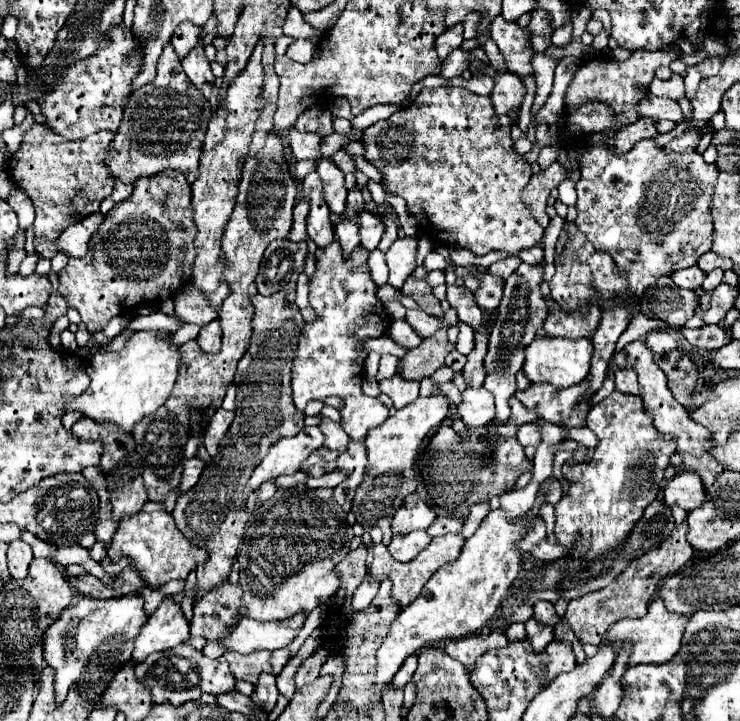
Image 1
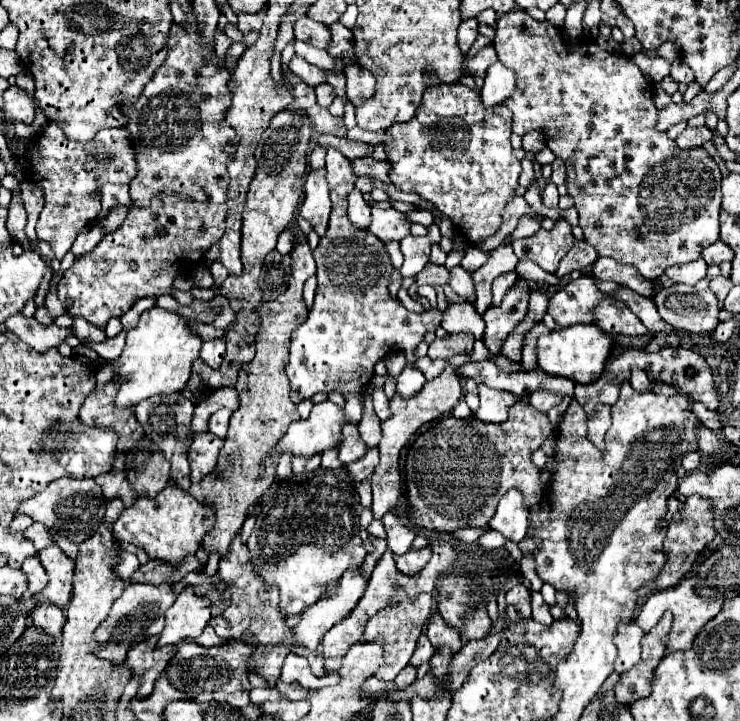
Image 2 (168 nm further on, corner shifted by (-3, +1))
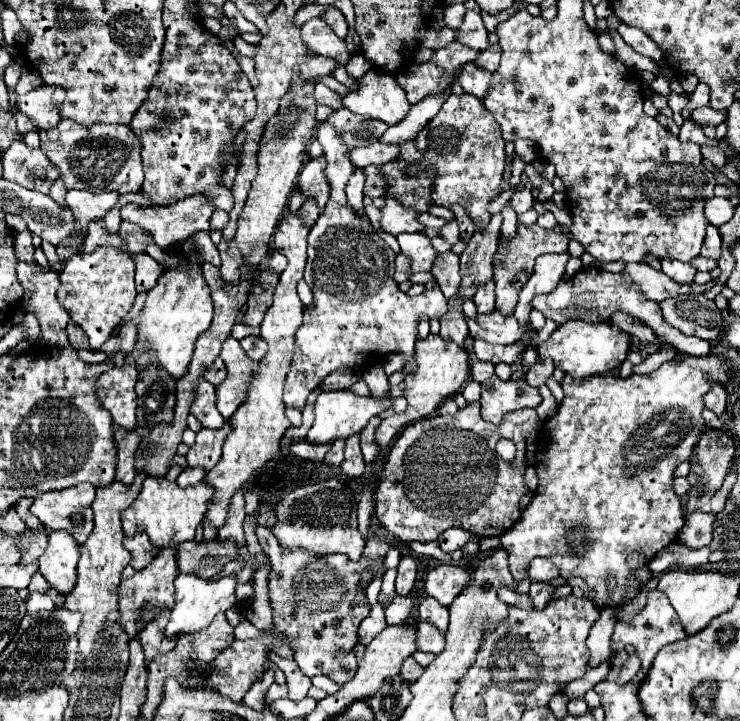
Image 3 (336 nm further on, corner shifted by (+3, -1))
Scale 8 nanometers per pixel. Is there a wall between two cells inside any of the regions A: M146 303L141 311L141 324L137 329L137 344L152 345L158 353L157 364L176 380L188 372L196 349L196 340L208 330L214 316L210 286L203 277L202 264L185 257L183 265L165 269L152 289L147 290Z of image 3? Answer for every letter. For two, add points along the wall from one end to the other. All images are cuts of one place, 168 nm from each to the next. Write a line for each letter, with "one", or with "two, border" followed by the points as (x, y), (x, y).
A: one

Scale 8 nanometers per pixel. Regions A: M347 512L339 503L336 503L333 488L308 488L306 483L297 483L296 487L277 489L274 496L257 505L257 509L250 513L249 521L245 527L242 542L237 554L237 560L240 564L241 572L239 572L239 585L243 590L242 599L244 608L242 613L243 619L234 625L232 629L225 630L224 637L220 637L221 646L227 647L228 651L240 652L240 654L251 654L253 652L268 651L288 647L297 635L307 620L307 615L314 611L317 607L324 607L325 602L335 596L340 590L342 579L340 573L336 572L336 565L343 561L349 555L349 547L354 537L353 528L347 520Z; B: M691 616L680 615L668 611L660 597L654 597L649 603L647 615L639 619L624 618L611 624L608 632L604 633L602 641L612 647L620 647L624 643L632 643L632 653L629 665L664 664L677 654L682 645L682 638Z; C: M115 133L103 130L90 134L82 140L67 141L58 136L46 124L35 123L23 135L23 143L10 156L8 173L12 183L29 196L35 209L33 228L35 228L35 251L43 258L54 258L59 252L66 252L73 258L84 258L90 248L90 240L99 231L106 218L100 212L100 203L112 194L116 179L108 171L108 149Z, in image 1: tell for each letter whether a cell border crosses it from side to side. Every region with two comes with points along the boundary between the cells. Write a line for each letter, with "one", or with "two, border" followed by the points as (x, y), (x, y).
A: two, border (306, 615), (299, 611), (290, 618), (267, 621), (244, 617)
B: one
C: two, border (99, 212), (90, 213), (69, 225), (57, 239), (56, 246), (59, 251)

